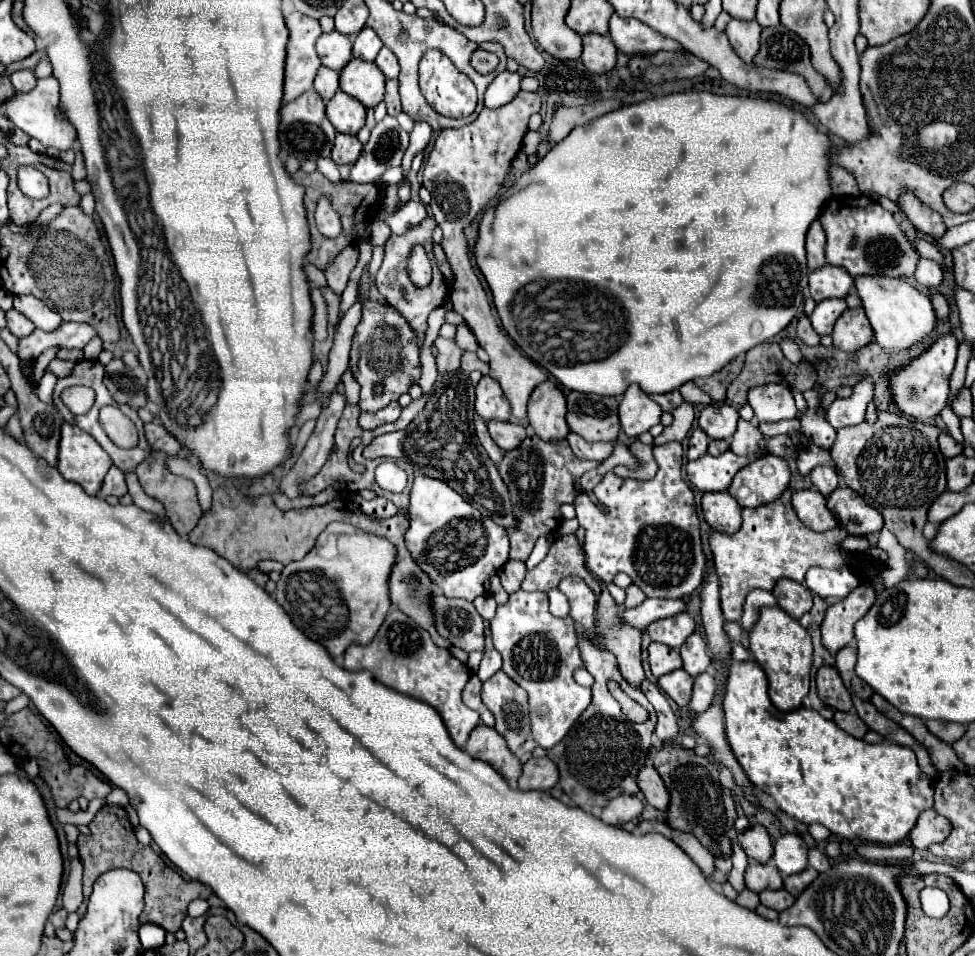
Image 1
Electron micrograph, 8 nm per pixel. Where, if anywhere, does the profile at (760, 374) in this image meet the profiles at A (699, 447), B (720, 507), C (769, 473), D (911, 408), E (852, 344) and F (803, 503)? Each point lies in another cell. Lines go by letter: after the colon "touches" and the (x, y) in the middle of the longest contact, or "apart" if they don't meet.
A: apart
B: apart
C: apart
D: apart
E: apart
F: apart

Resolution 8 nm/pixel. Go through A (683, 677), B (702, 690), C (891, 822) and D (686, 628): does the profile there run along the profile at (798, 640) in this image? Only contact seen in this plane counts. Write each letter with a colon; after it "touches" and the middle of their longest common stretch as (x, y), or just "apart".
A: apart
B: apart
C: touches (768, 693)
D: apart

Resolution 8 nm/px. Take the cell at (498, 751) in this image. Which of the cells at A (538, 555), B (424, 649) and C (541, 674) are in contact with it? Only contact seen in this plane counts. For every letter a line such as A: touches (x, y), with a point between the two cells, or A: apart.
A: apart
B: touches (470, 733)
C: apart

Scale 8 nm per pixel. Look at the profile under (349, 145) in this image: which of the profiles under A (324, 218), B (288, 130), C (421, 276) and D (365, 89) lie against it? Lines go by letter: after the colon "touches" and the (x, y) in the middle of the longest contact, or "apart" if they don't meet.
A: apart
B: touches (333, 144)
C: apart
D: apart

